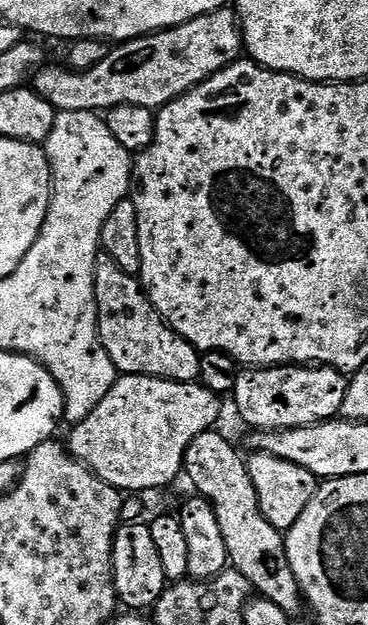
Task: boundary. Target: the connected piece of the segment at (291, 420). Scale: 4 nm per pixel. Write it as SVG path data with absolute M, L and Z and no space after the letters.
M263 366L245 368L238 373L231 401L237 405L237 414L250 427L250 431L258 430L290 430L303 428L320 422L332 422L343 408L343 396L347 396L349 378L333 366Z

